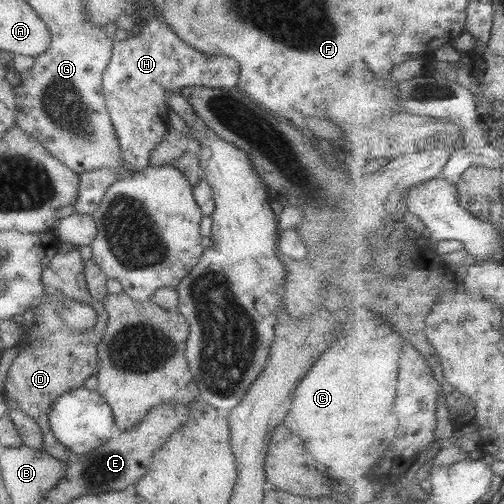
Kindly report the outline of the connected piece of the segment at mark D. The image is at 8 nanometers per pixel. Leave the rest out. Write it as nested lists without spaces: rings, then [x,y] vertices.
[[[91,296],[89,307],[97,314],[97,323],[84,332],[74,332],[69,331],[61,321],[55,303],[47,300],[37,304],[34,307],[34,319],[29,325],[27,340],[18,348],[18,353],[9,364],[4,379],[2,391],[4,398],[33,418],[42,434],[43,451],[61,461],[67,461],[73,456],[70,450],[53,436],[47,422],[47,412],[58,397],[69,390],[83,387],[83,382],[97,372],[99,359],[96,348],[105,333],[108,317],[104,303]]]

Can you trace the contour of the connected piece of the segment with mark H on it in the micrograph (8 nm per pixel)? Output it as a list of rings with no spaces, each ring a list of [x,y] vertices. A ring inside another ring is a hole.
[[[153,11],[140,32],[126,43],[112,41],[112,54],[102,76],[102,95],[105,106],[119,142],[121,160],[124,168],[140,171],[149,162],[151,149],[161,141],[167,130],[167,104],[165,93],[180,92],[185,86],[204,86],[207,88],[231,88],[239,85],[240,66],[229,56],[209,55],[198,52],[182,41],[169,25]]]

